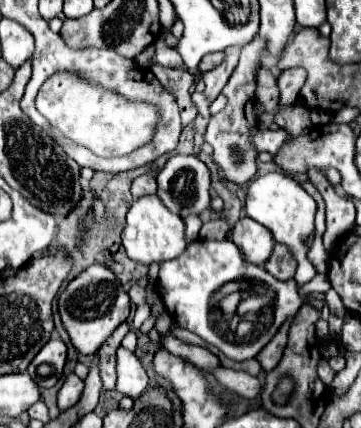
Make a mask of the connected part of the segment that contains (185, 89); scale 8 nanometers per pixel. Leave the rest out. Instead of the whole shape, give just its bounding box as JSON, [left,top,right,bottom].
[151,64,197,126]

